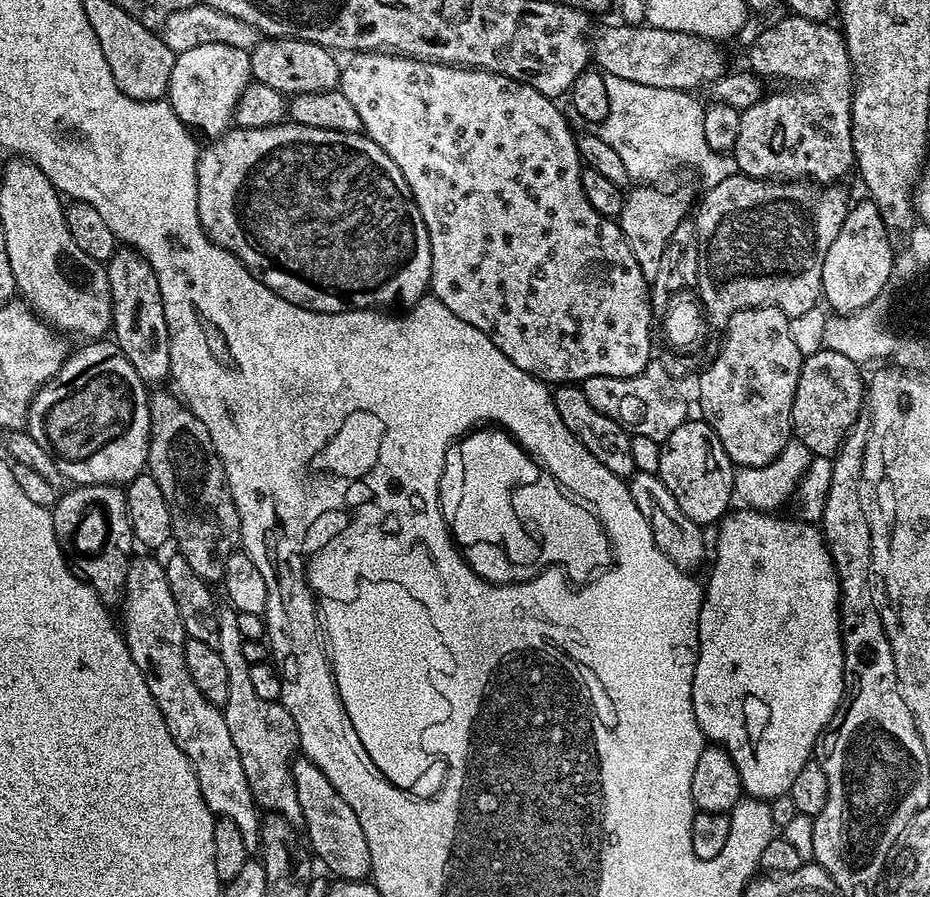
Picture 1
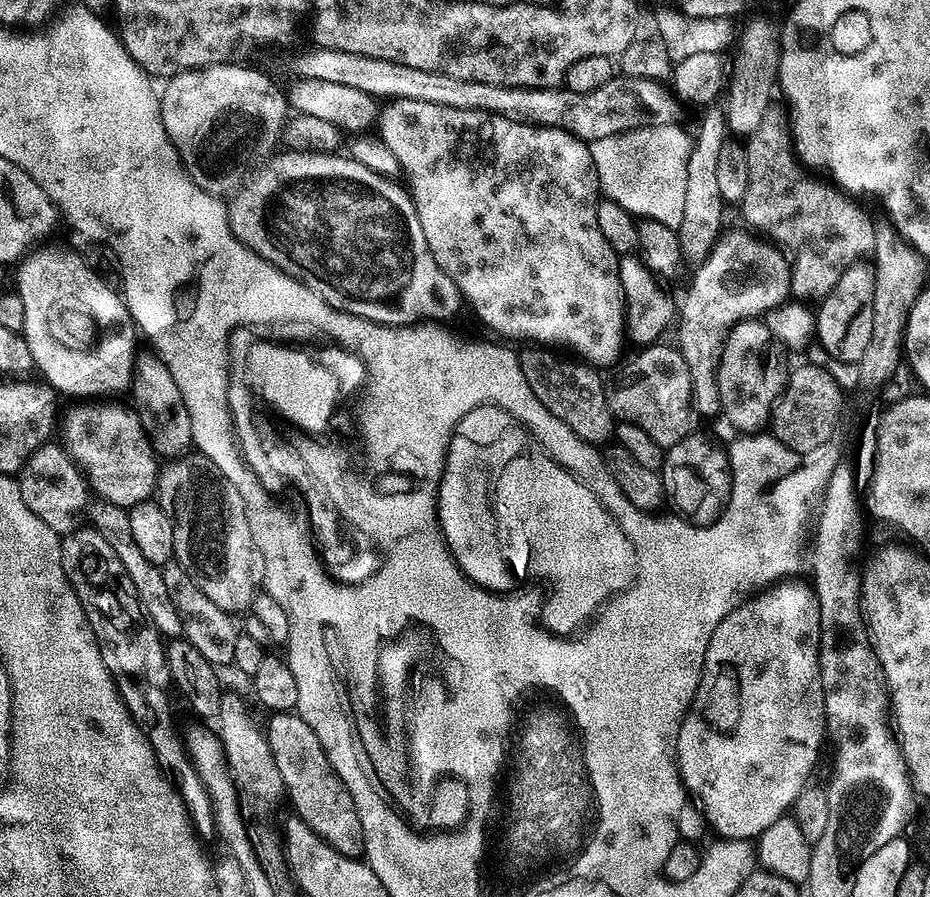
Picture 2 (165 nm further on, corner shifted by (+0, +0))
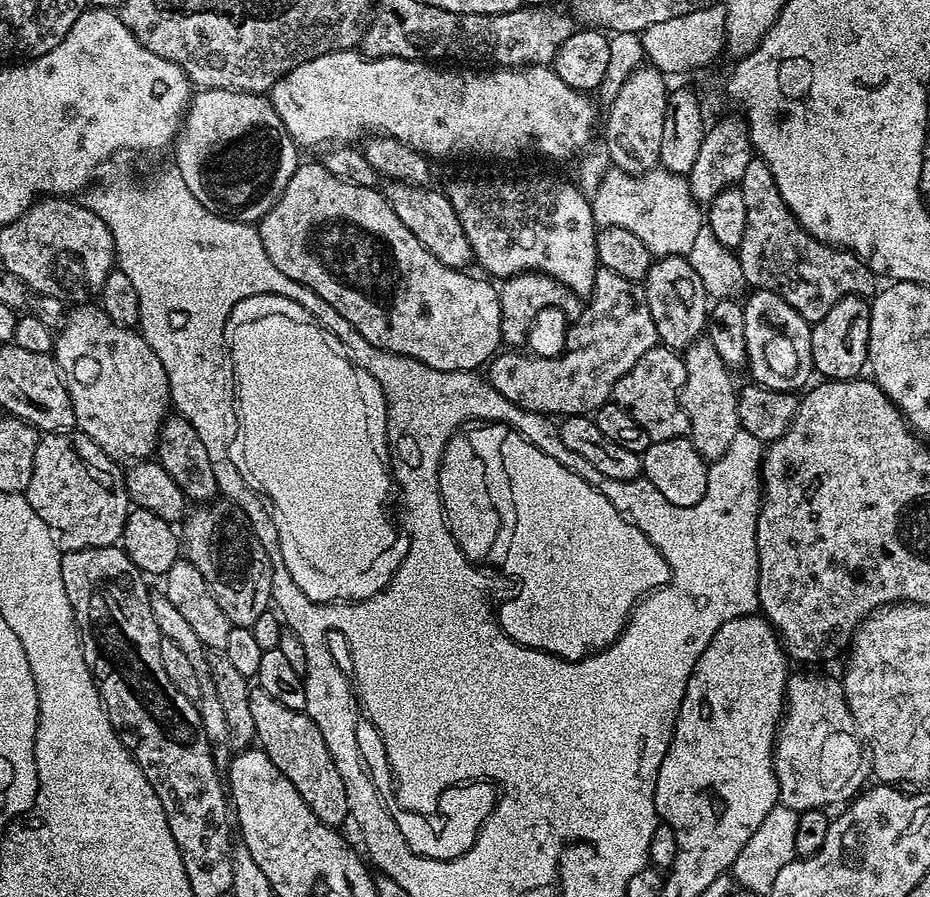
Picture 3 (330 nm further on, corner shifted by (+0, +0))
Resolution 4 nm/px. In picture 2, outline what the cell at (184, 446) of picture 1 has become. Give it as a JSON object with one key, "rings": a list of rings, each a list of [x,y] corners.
{"rings":[[[189,450],[183,456],[161,463],[156,477],[155,499],[172,515],[174,559],[198,582],[198,590],[229,614],[247,613],[264,582],[262,550],[250,534],[246,506],[238,486],[201,452]]]}

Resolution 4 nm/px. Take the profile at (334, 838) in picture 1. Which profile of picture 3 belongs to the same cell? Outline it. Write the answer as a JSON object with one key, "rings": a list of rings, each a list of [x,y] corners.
{"rings":[[[259,686],[253,687],[250,694],[250,715],[254,718],[256,740],[270,762],[274,762],[290,786],[302,794],[302,802],[310,806],[312,813],[322,823],[339,829],[340,823],[349,819],[346,786],[342,786],[342,777],[334,766],[334,758],[330,758],[330,750],[326,750],[322,730],[314,726],[307,712],[290,710],[290,706],[274,702],[274,698],[270,698],[270,694],[266,694],[266,690]]]}

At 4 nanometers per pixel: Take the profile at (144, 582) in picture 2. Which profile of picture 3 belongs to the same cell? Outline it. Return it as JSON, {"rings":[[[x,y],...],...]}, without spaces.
{"rings":[[[157,592],[156,595],[151,595],[150,602],[151,614],[154,616],[154,622],[158,625],[161,637],[170,640],[174,642],[176,646],[181,647],[181,651],[185,653],[186,659],[191,663],[195,672],[197,672],[201,693],[196,701],[196,705],[199,710],[199,716],[202,718],[203,732],[206,734],[208,745],[211,746],[211,756],[214,758],[215,769],[218,770],[221,776],[227,775],[234,752],[231,748],[226,714],[223,713],[222,702],[219,701],[218,694],[215,693],[215,685],[213,682],[212,671],[209,668],[210,658],[207,649],[205,649],[200,641],[198,641],[198,636],[194,634],[194,630],[187,624],[187,621],[183,618],[182,614],[170,604],[167,596]]]}

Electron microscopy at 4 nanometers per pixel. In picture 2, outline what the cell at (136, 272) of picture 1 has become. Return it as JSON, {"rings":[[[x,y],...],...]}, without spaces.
{"rings":[[[140,350],[136,354],[130,389],[131,407],[138,414],[157,457],[183,456],[193,447],[190,410],[186,410],[186,402],[182,402],[182,390],[178,390],[174,383],[174,374],[166,370],[166,362],[155,351],[147,351]]]}

